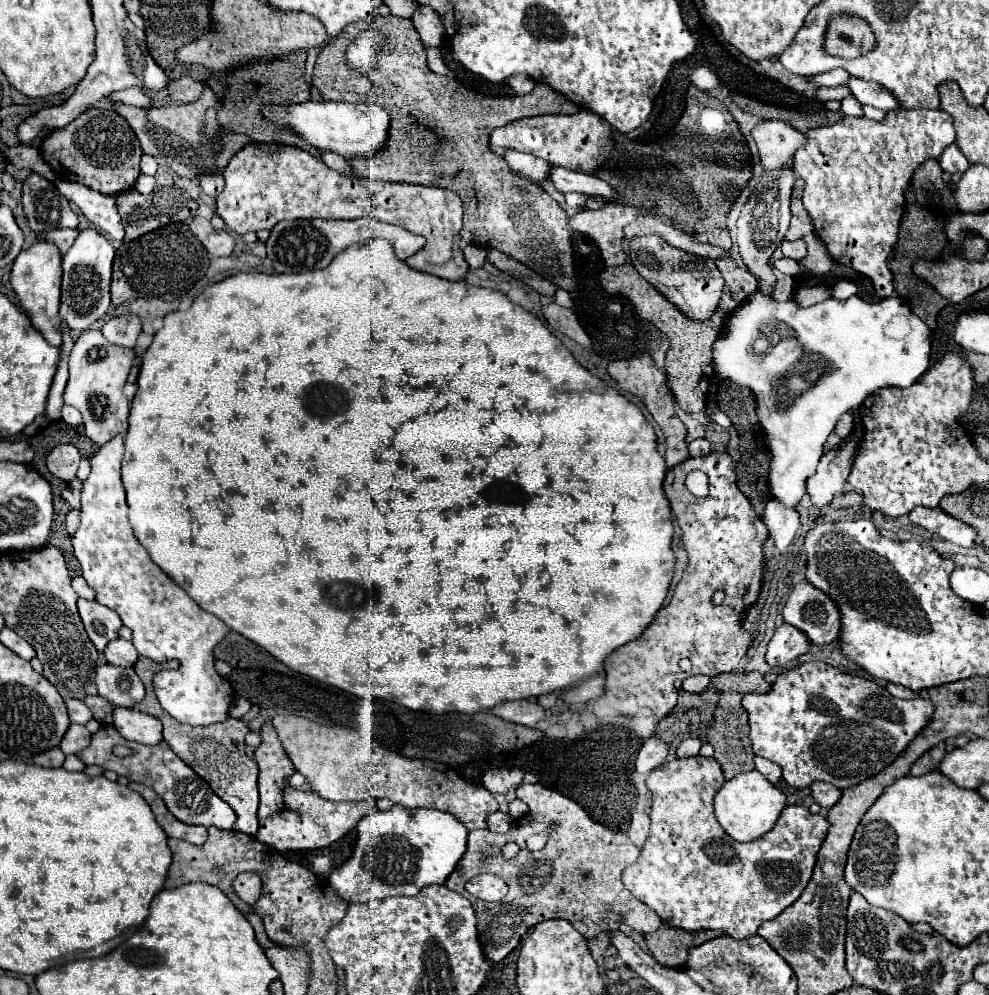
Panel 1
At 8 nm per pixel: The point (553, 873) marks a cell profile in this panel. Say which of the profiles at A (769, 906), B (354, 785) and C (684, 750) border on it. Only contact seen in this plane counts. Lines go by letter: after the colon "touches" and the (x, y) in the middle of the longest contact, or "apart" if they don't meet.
A: touches (635, 896)
B: touches (477, 829)
C: apart

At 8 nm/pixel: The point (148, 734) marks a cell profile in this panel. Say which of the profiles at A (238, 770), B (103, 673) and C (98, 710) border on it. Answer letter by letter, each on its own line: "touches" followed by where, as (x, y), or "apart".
A: touches (152, 716)
B: touches (123, 706)
C: touches (112, 715)

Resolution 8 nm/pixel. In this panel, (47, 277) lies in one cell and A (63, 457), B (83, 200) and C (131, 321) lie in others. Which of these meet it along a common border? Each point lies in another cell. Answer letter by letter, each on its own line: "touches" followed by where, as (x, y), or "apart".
A: apart
B: apart
C: apart

